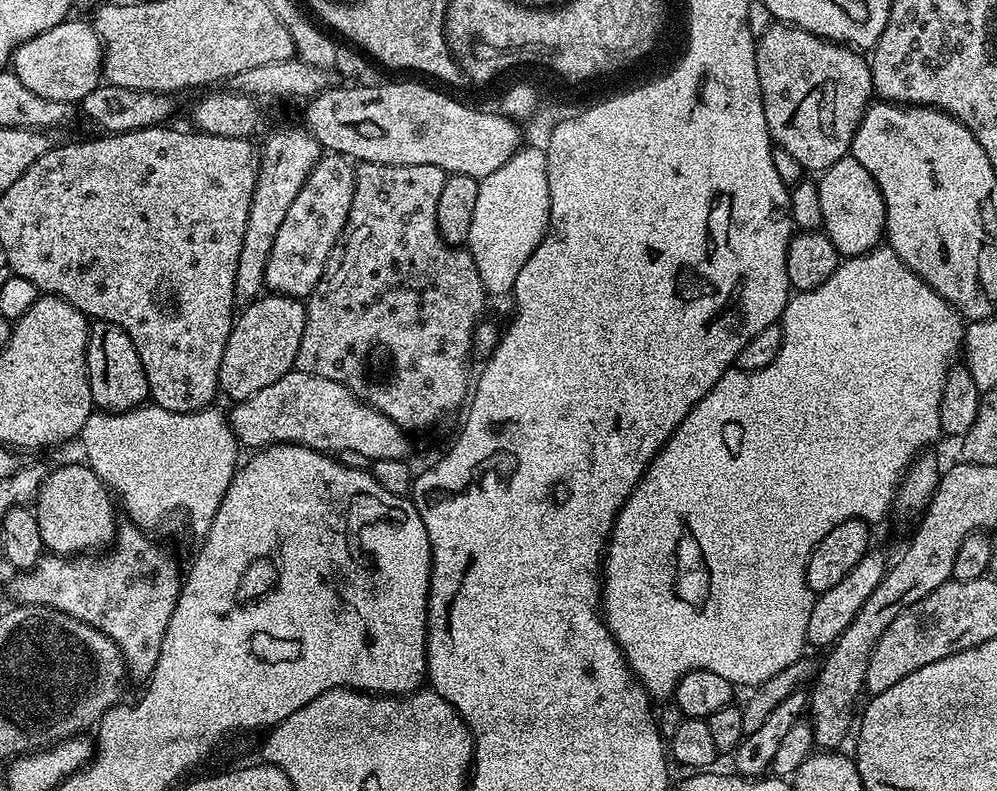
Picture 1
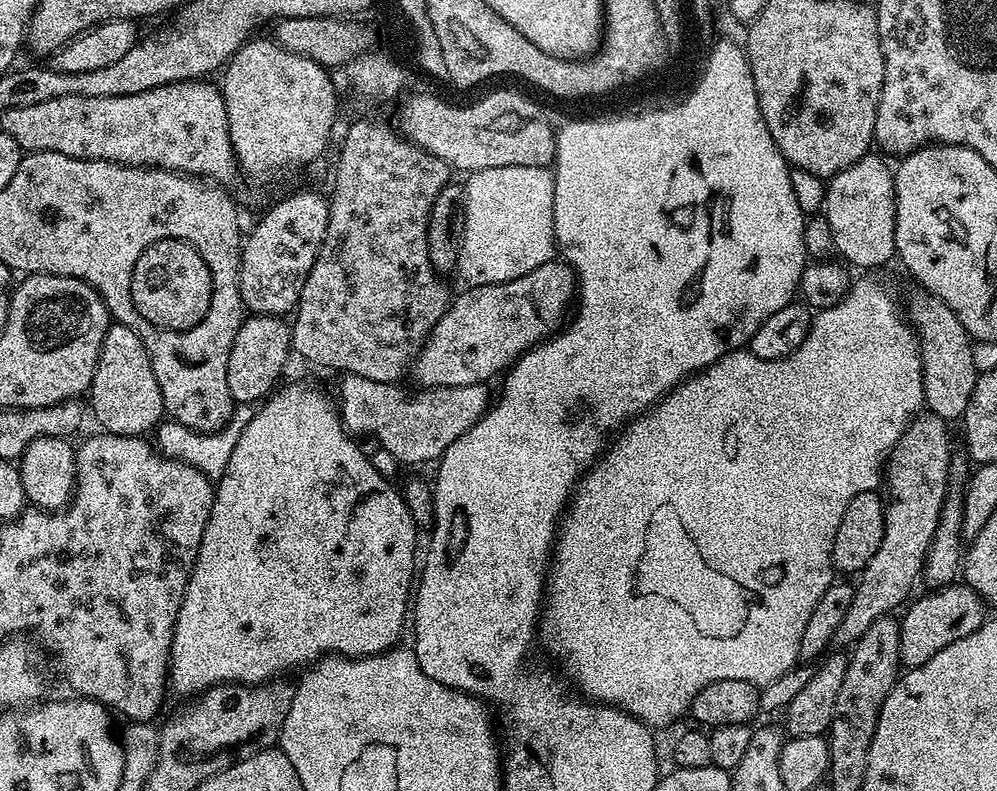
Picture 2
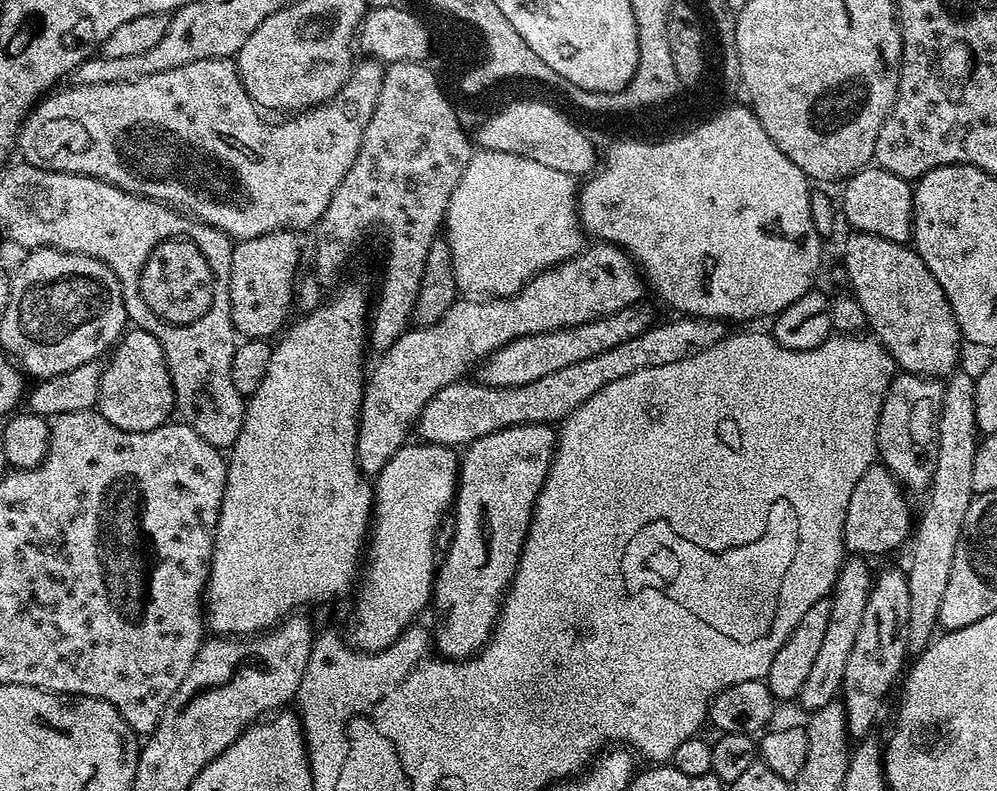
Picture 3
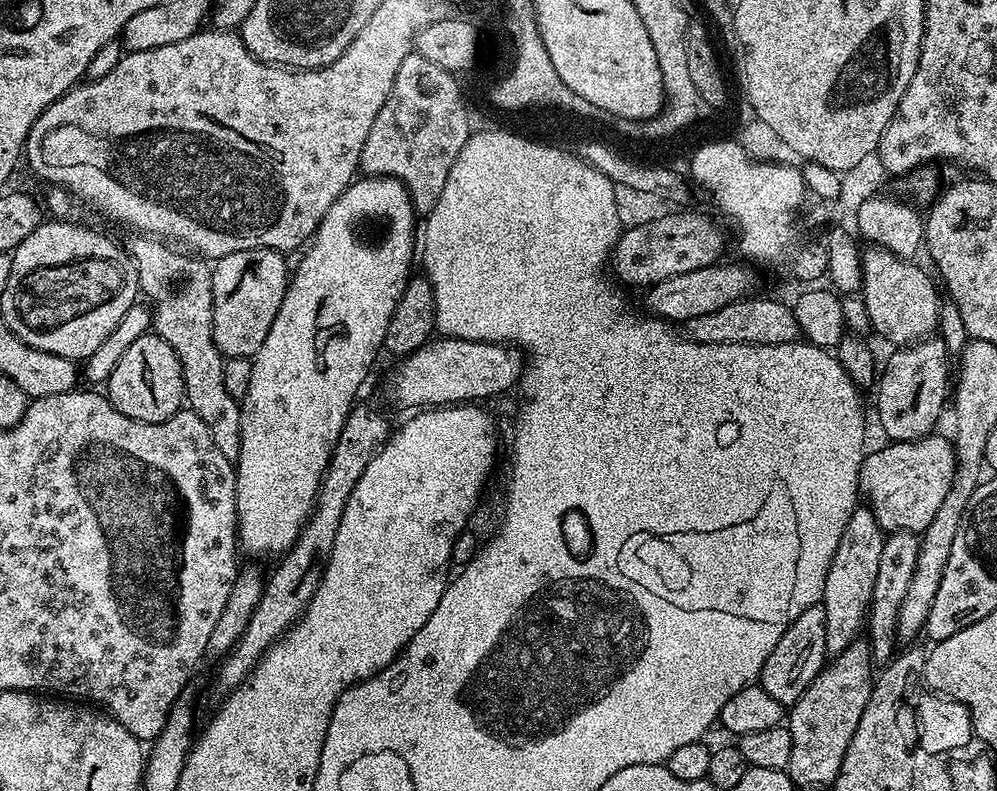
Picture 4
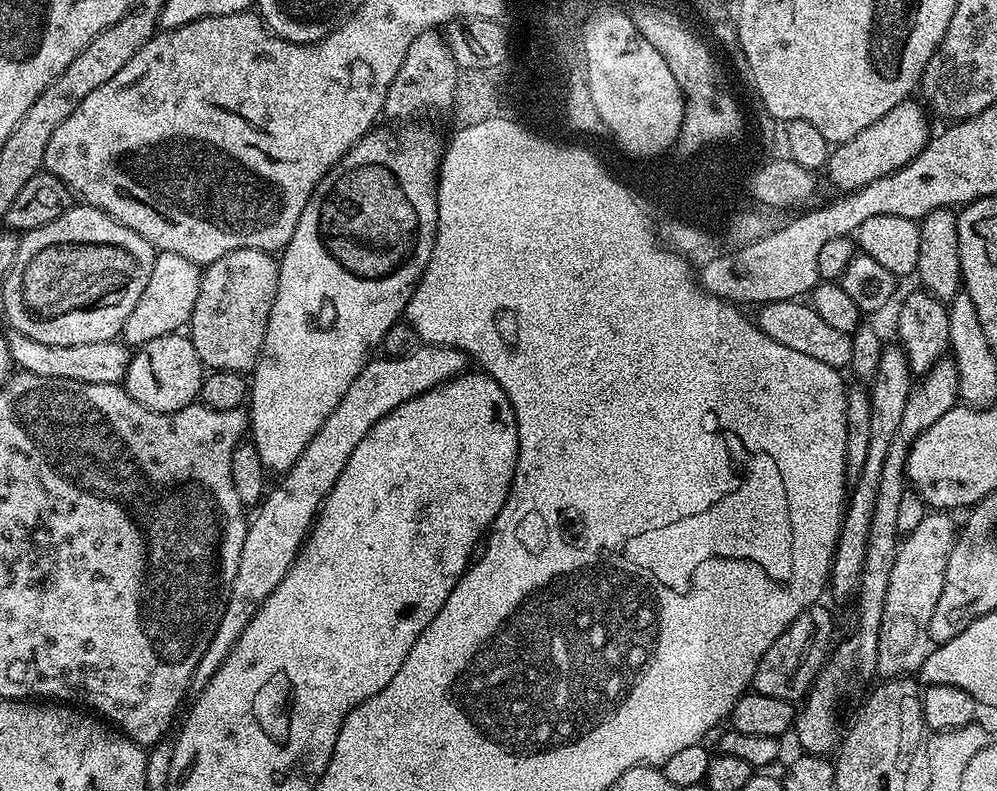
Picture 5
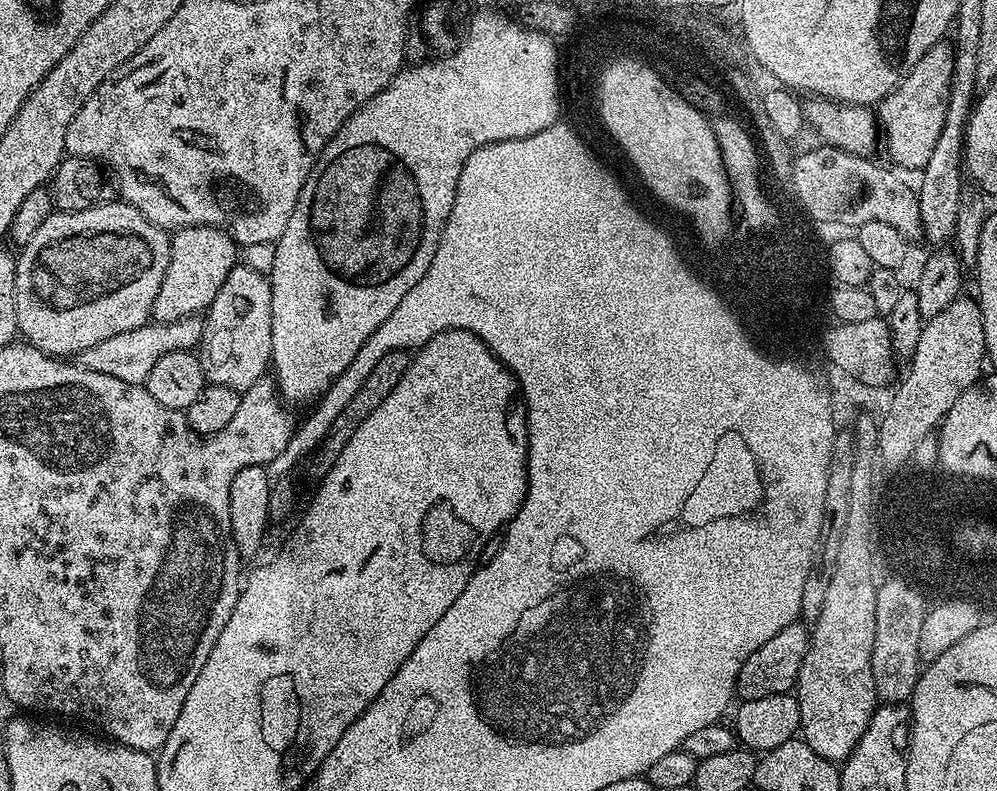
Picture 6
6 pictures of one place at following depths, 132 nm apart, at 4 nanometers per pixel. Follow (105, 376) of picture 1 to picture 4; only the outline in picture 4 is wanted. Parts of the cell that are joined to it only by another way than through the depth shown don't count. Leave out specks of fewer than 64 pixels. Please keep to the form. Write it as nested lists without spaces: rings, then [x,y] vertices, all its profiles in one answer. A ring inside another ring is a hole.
[[[155,334],[138,338],[138,342],[132,343],[130,350],[118,358],[118,366],[114,366],[106,381],[106,395],[117,410],[126,414],[126,418],[147,424],[162,422],[181,411],[185,403],[184,375],[178,354],[174,354],[170,342]]]

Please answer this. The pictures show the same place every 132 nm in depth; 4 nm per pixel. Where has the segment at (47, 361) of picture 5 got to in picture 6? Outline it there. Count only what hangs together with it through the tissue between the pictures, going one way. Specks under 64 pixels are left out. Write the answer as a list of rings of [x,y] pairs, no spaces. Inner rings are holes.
[[[199,315],[187,316],[178,322],[165,324],[149,322],[134,330],[114,334],[114,338],[105,338],[95,346],[90,346],[85,352],[79,353],[78,363],[83,368],[98,370],[98,374],[110,374],[110,378],[122,378],[122,382],[127,384],[144,384],[150,370],[154,370],[154,362],[158,362],[162,354],[195,349],[199,345],[203,329],[204,322]]]

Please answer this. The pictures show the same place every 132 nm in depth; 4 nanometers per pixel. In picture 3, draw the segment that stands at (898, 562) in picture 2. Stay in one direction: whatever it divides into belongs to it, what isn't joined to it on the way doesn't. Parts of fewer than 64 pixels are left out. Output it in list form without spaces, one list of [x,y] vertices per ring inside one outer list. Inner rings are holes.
[[[901,371],[892,380],[876,427],[876,450],[883,464],[909,493],[927,493],[938,466],[938,418],[944,405],[944,386],[939,379]]]

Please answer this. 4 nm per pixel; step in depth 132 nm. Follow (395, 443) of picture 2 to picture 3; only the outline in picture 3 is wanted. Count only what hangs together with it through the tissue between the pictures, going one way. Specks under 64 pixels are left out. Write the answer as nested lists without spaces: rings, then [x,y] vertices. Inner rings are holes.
[[[686,315],[672,319],[676,320],[668,320],[665,324],[657,323],[638,334],[638,338],[622,342],[622,346],[614,346],[602,354],[594,354],[594,358],[586,358],[586,362],[562,366],[562,370],[554,370],[554,374],[538,378],[538,382],[526,382],[526,386],[495,388],[479,382],[457,382],[446,386],[438,390],[438,394],[434,394],[430,402],[426,402],[418,421],[419,439],[425,444],[443,444],[446,448],[455,449],[456,444],[467,446],[498,430],[514,426],[555,425],[564,421],[575,408],[582,406],[582,402],[589,400],[598,390],[602,390],[602,386],[618,378],[626,378],[626,374],[639,368],[682,362],[682,358],[690,358],[695,352],[714,346],[726,335],[726,324],[723,320]]]

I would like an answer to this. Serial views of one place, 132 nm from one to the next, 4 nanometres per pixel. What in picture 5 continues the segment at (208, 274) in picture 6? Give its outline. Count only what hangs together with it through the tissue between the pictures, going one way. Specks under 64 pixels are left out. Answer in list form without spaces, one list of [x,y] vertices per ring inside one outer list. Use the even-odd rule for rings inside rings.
[[[157,251],[154,270],[150,270],[150,282],[138,298],[138,306],[130,310],[130,318],[122,326],[120,336],[129,349],[135,350],[150,342],[150,338],[162,338],[171,332],[180,332],[191,321],[194,302],[198,302],[201,265],[182,258],[182,254]]]

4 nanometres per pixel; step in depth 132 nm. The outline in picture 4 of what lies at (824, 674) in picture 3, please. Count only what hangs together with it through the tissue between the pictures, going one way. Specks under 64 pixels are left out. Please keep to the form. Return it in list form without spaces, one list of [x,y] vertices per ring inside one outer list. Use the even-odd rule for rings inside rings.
[[[866,506],[856,507],[854,514],[850,514],[850,522],[846,522],[846,530],[842,530],[838,550],[834,550],[834,558],[830,562],[830,574],[826,574],[822,601],[826,610],[826,650],[829,657],[846,650],[846,646],[854,643],[865,627],[885,537],[884,528],[878,526],[878,518],[874,518]]]

